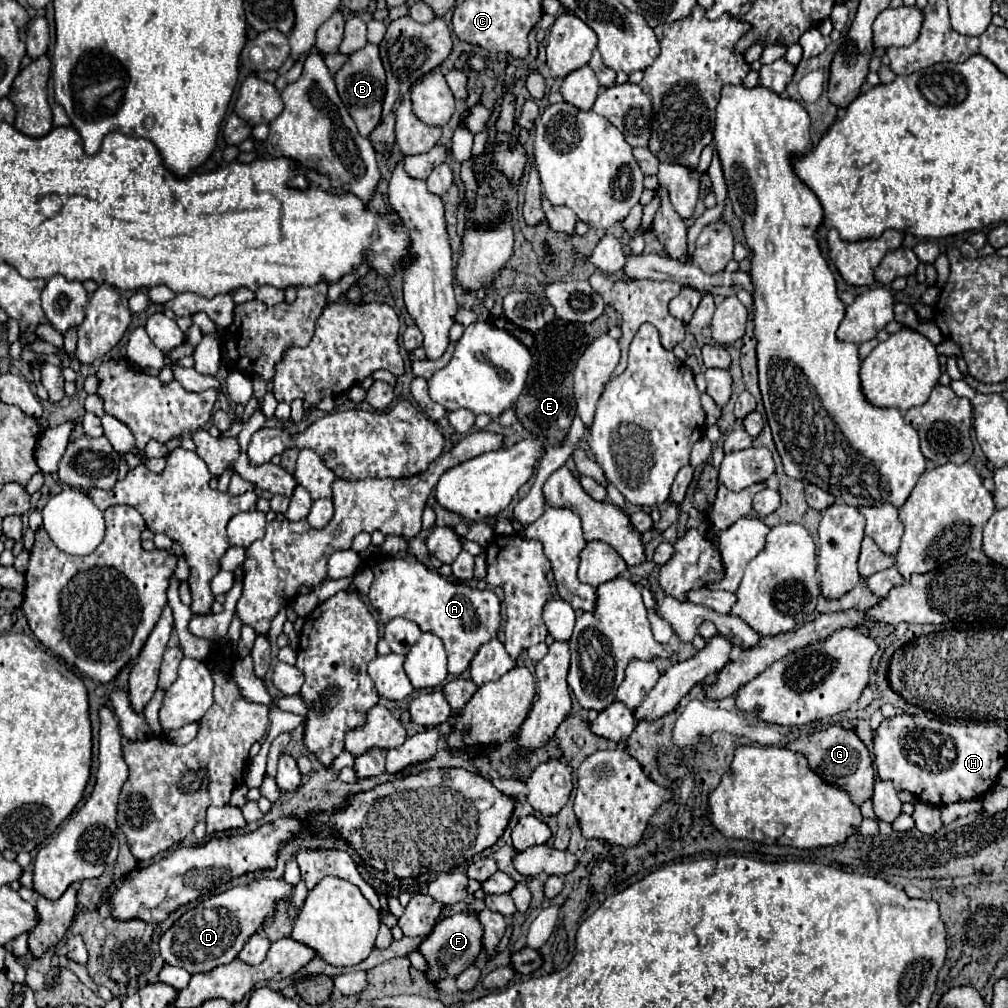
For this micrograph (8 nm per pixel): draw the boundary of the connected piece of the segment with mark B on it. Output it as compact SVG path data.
M368 43L364 49L352 53L350 61L334 75L334 79L336 79L340 99L346 105L350 117L354 119L360 135L368 137L374 131L374 127L380 123L382 101L384 101L384 95L386 95L386 75L384 75L384 67L382 67L382 61L380 61L378 45Z

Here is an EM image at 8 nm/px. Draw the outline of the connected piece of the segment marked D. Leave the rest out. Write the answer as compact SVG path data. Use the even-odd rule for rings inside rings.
M260 879L246 887L234 887L202 901L196 909L186 911L160 939L160 953L168 965L186 969L188 973L206 973L212 967L230 963L238 957L244 939L262 927L268 915L274 915L274 901L290 901L292 887L284 879Z

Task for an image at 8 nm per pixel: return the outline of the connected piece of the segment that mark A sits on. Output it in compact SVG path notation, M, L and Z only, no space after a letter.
M380 557L372 563L368 561L368 567L374 573L368 599L378 611L382 623L392 621L394 617L404 617L414 621L422 631L438 635L444 641L448 653L448 671L452 675L466 671L472 655L476 655L476 647L496 637L502 615L500 599L494 591L450 583L414 557Z

